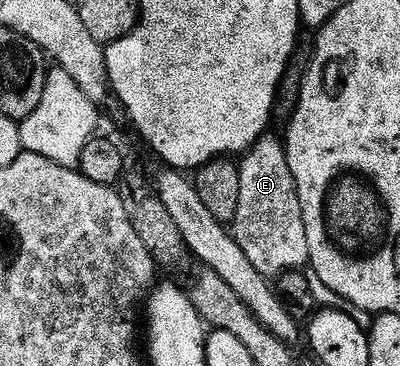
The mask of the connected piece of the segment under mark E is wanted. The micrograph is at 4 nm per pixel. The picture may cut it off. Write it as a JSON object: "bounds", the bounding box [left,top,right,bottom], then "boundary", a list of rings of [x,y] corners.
{"bounds":[232,134,309,280],"boundary":[[[270,134],[264,135],[243,155],[239,168],[241,195],[238,196],[238,211],[232,223],[233,238],[250,264],[269,280],[303,269],[309,263],[309,245],[301,201],[298,200],[283,141],[272,138]]]}

